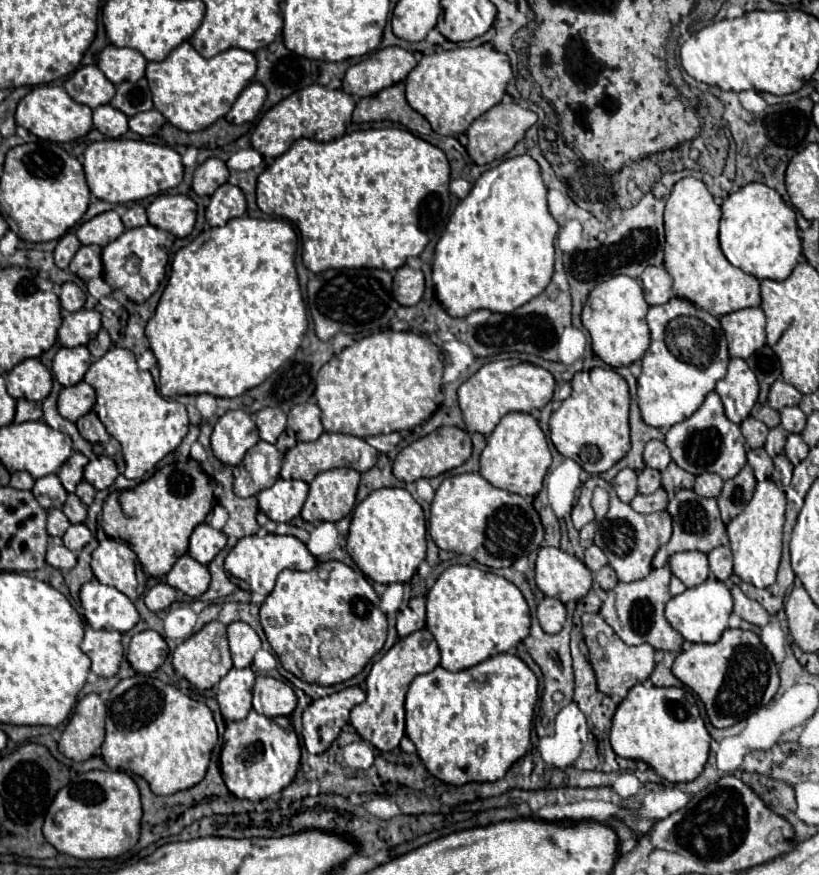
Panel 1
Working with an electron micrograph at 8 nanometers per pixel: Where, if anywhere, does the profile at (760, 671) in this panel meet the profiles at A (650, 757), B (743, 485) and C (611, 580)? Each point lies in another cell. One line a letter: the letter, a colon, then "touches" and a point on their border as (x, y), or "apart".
A: touches (691, 691)
B: apart
C: apart

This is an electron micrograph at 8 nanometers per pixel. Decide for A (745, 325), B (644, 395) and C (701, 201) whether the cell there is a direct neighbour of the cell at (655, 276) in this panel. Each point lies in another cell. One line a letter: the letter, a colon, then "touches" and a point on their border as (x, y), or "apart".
A: apart
B: touches (662, 304)
C: touches (671, 277)

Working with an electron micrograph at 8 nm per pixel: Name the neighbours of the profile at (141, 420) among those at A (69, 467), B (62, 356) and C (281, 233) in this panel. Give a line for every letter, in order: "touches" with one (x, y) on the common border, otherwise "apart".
A: apart
B: touches (87, 368)
C: touches (162, 395)

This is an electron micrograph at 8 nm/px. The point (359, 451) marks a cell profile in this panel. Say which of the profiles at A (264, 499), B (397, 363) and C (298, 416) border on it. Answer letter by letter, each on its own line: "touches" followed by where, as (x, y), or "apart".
A: touches (294, 480)
B: touches (345, 433)
C: touches (311, 440)

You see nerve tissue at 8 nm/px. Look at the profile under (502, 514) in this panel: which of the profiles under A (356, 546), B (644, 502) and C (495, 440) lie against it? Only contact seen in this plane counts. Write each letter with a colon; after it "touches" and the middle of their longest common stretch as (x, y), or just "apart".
A: touches (427, 526)
B: apart
C: touches (502, 488)

